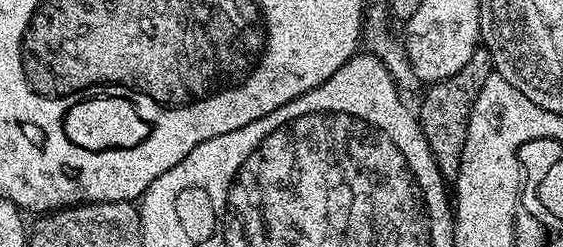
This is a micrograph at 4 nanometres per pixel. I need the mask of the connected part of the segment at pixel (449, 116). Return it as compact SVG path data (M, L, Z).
M478 47L474 51L474 55L470 55L470 59L467 61L466 67L462 67L462 71L454 71L454 75L429 84L425 88L428 90L425 91L424 98L420 101L418 120L422 127L422 135L426 135L426 143L438 163L438 171L444 177L445 182L452 183L456 180L472 108L482 87L486 87L486 79L490 79L493 71L491 55L487 49Z

